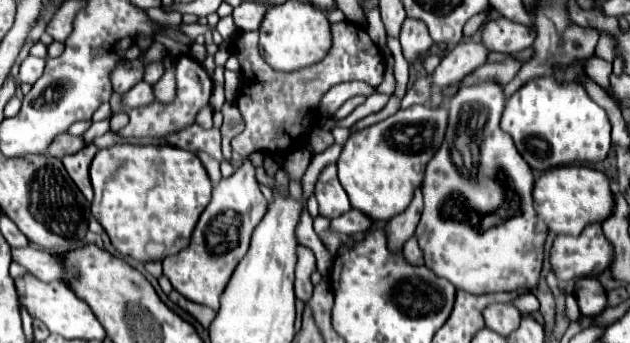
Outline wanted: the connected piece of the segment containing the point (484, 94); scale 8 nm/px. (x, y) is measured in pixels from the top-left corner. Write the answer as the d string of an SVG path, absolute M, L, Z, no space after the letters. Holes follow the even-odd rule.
M497 80L459 88L447 102L449 126L423 178L425 208L415 234L423 248L425 264L437 276L455 284L455 288L463 288L471 294L511 292L517 288L533 290L543 264L547 226L539 224L533 210L533 170L517 152L513 138L499 128L505 102L503 86ZM455 192L463 194L465 202L473 206L477 214L489 214L501 208L501 224L475 230L471 224L449 216L449 210L445 216L445 204Z

